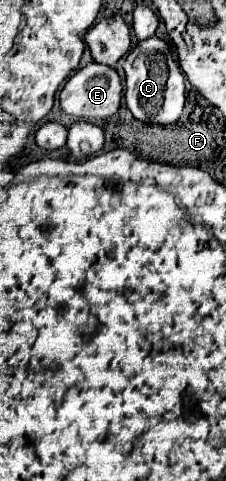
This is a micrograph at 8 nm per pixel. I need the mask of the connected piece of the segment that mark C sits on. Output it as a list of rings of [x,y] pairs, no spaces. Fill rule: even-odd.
[[[153,36],[139,42],[125,58],[125,100],[131,114],[145,124],[173,124],[185,108],[185,76],[165,40]]]

